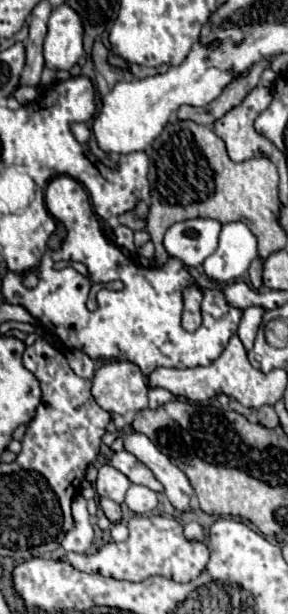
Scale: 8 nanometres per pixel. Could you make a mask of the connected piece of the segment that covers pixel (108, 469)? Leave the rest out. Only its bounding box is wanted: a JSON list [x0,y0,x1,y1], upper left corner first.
[95,465,131,503]

